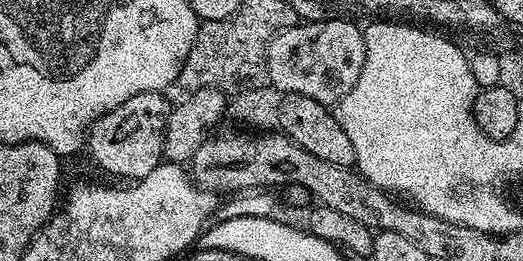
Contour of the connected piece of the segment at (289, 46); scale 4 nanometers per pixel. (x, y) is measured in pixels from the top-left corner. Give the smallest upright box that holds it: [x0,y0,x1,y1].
[264,18,364,107]

